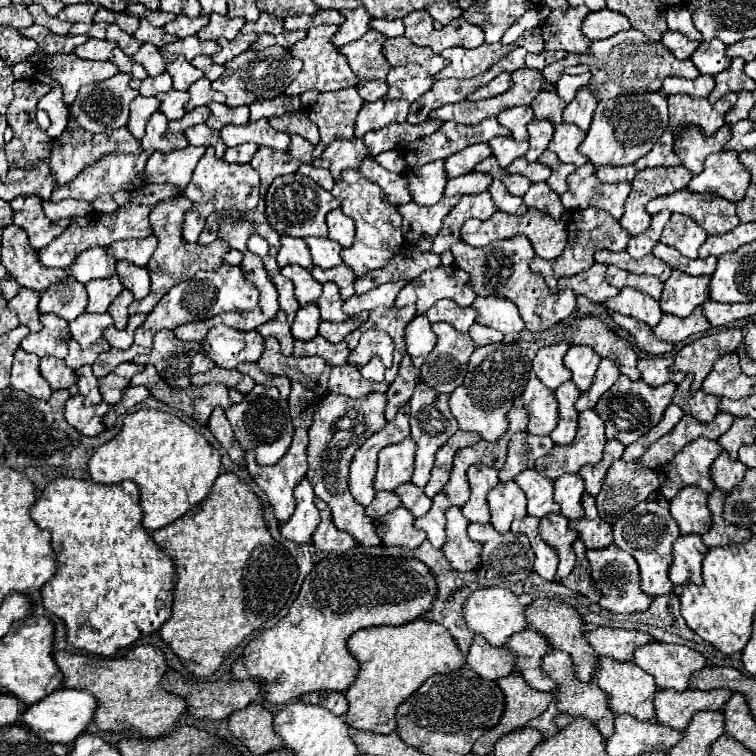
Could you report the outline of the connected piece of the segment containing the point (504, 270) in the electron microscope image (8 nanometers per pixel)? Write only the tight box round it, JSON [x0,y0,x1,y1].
[451,236,575,334]

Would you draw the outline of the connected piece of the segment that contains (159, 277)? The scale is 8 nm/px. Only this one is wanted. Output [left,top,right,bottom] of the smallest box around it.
[129,196,231,314]

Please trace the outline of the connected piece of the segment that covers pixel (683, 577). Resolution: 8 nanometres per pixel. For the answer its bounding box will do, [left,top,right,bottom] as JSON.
[669,534,709,586]

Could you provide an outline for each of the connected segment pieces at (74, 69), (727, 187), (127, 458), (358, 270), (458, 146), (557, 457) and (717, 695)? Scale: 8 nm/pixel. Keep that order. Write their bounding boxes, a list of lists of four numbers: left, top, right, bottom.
[[37,54,119,106],[689,152,749,202],[89,408,221,532],[331,170,403,278],[405,116,509,168],[535,410,605,480],[653,690,729,730]]

